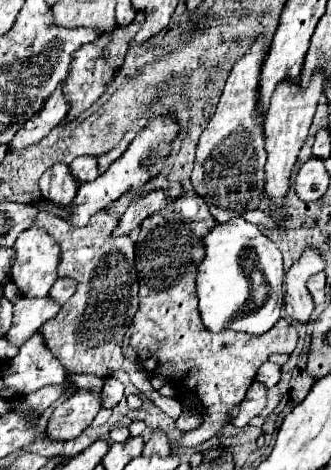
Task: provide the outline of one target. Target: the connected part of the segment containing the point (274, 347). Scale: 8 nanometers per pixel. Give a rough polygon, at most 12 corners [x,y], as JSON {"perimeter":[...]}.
{"perimeter":[[187,193],[141,223],[129,345],[201,425],[231,423],[257,369],[297,329],[209,331],[197,307],[203,237],[217,221]]}

